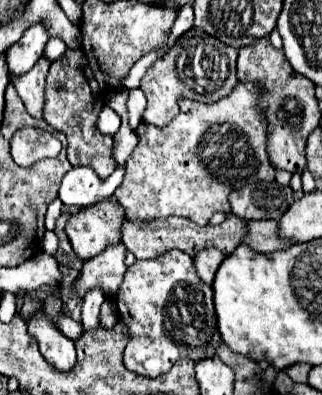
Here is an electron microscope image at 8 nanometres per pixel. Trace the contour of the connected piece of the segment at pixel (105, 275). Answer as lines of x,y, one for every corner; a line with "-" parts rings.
113,244
113,246
107,246
95,258
85,260
83,270
73,286
77,296
83,296
87,292
87,288
101,286
103,294
107,298
113,298
119,284
123,282
125,270
127,270
125,254
127,254
127,248
123,244

